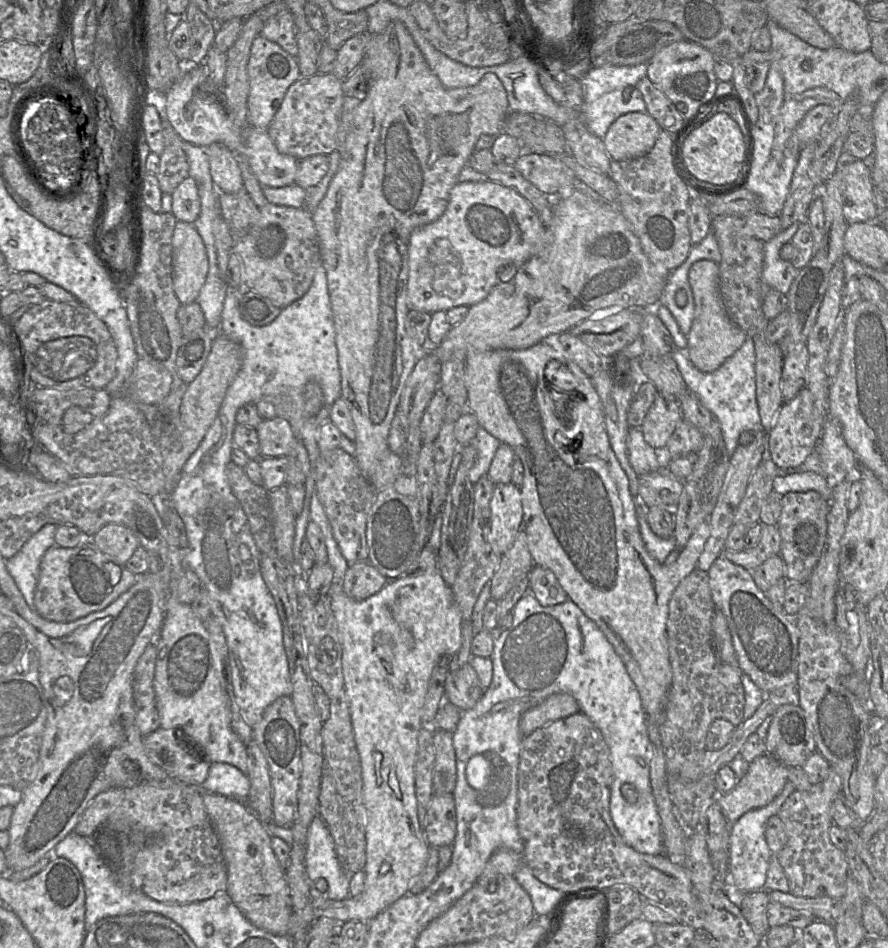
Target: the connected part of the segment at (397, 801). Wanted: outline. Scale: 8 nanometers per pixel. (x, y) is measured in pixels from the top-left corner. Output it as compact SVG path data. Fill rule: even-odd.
M439 571L388 580L380 591L362 601L349 597L343 590L342 582L333 582L327 596L341 638L344 685L362 769L366 878L364 890L356 898L340 901L317 898L313 899L312 906L318 917L325 916L343 923L368 923L409 893L410 881L424 870L427 863L429 844L418 821L415 792L418 735L423 727L421 712L434 667L442 657L454 656L461 647L463 619L451 586L445 583Z

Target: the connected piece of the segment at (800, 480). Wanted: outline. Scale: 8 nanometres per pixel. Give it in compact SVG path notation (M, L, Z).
M795 471L784 476L776 476L773 479L772 485L774 492L780 494L781 496L788 492L816 491L829 502L830 507L833 482L822 475L811 471Z

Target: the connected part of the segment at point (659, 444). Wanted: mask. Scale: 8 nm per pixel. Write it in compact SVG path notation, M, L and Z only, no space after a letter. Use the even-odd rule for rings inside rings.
M658 394L640 430L649 446L654 449L663 448L682 419L678 401Z

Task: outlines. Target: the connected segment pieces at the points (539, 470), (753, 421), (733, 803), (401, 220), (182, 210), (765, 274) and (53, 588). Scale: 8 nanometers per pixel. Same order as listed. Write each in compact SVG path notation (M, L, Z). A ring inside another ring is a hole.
M546 342L523 350L497 349L488 351L468 350L465 359L465 385L467 389L467 408L472 412L480 427L484 428L501 443L509 445L515 452L516 458L520 459L524 466L524 480L520 488L523 508L523 525L527 537L528 548L534 564L549 569L554 573L559 583L581 611L592 620L613 646L616 653L622 659L632 681L639 692L643 709L650 722L660 726L665 718L667 695L672 683L672 669L669 659L666 622L668 618L669 601L679 583L694 569L693 563L685 560L675 560L671 565L657 562L647 551L639 530L637 518L636 500L629 490L629 480L622 469L609 441L606 431L604 409L601 399L594 384L587 374L565 353L557 350ZM551 361L556 361L567 369L576 380L576 389L566 391L562 388L550 385L546 386L545 369Z
M746 336L741 347L712 372L702 372L697 369L689 360L686 350L678 348L670 355L675 361L688 390L699 399L702 405L712 413L720 424L728 455L727 472L730 457L739 445L740 434L745 431L755 432L762 430L756 402L753 340Z
M767 753L750 763L746 774L737 782L732 791L717 795L718 805L728 823L731 825L746 812L764 807L772 802L788 782L788 772L788 766Z
M401 21L391 22L386 29L379 34L369 35L365 47L364 57L360 64L367 75L368 87L365 98L356 108L351 128L346 136L342 151L340 151L340 163L338 170L327 192L312 213L321 265L327 276L328 292L333 313L336 332L336 346L338 350L338 363L341 374L341 392L343 399L351 412L356 428L355 459L362 473L371 479L381 460L390 451L388 447L388 435L391 423L396 415L401 393L406 381L414 369L417 360L423 351L418 350L405 330L405 319L409 308L407 305L408 285L408 245L411 233L422 226L438 220L445 212L452 188L459 182L458 176L461 170L468 164L474 152L476 142L483 134L499 135L504 131L504 124L509 113L507 94L499 78L493 73L487 73L478 84L463 88L449 89L442 85L439 78L431 71L422 52L415 44L411 34Z
M187 177L172 193L172 211L178 221L193 223L201 209L198 187L195 180Z
M794 222L771 240L764 242L763 245L764 258L761 279L766 286L783 294L788 292L792 281L798 274L798 269L790 261L781 259L779 250L784 244L790 242L799 225L800 222Z
M92 539L74 548L54 545L45 552L41 560L34 594L35 610L50 621L73 622L105 609L137 581L137 574L114 557L103 553Z

